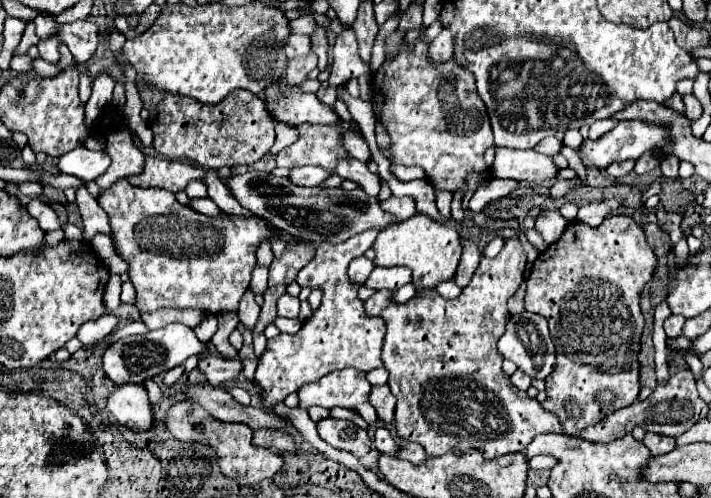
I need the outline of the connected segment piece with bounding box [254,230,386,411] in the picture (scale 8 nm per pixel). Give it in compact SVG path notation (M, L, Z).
M364 230L362 234L356 234L354 238L350 238L346 242L340 242L340 244L326 244L326 242L322 242L316 248L316 256L298 272L298 278L296 278L298 284L302 288L304 286L322 288L324 290L324 298L322 298L320 308L314 312L314 316L308 318L306 324L302 324L300 332L296 332L296 334L278 334L276 338L268 340L268 348L260 356L260 362L258 362L258 368L256 368L256 374L254 374L256 382L263 389L261 396L264 411L272 410L278 402L283 402L288 394L296 392L302 384L316 382L322 376L330 374L332 370L356 368L360 372L368 372L372 368L382 366L380 352L382 352L382 340L384 340L384 334L386 334L386 324L382 322L380 316L368 316L364 312L364 302L358 298L358 286L352 284L346 278L346 268L348 268L350 260L356 258L356 256L362 256L374 244L374 238L376 238L378 232L380 230Z

